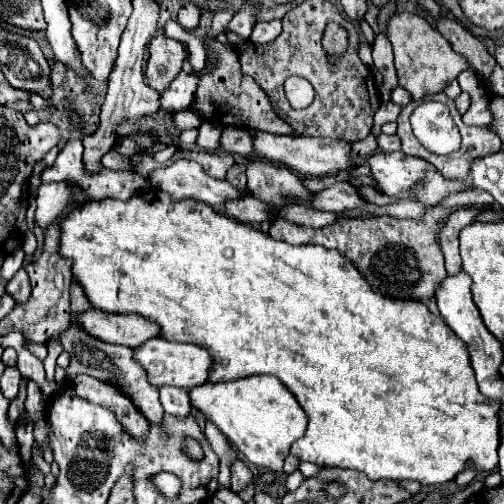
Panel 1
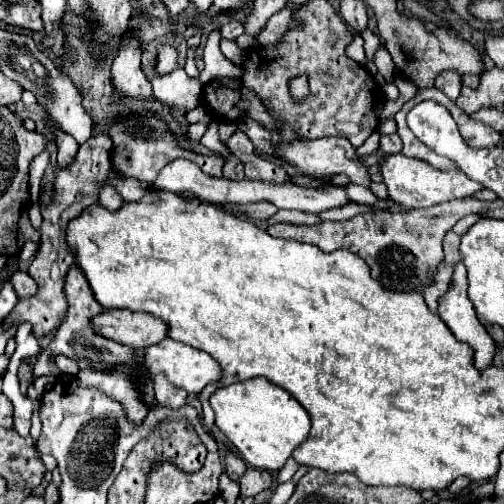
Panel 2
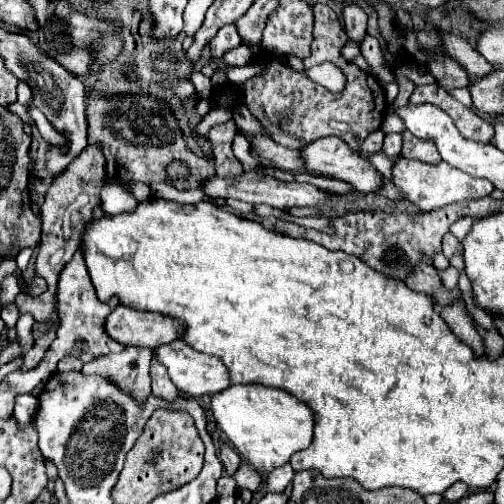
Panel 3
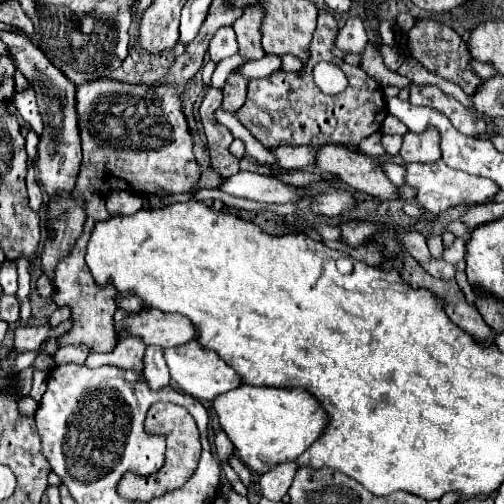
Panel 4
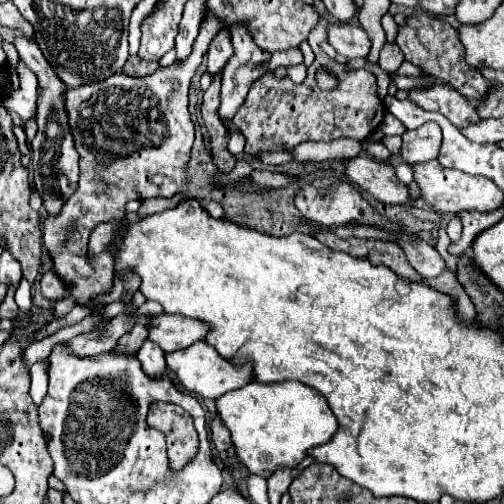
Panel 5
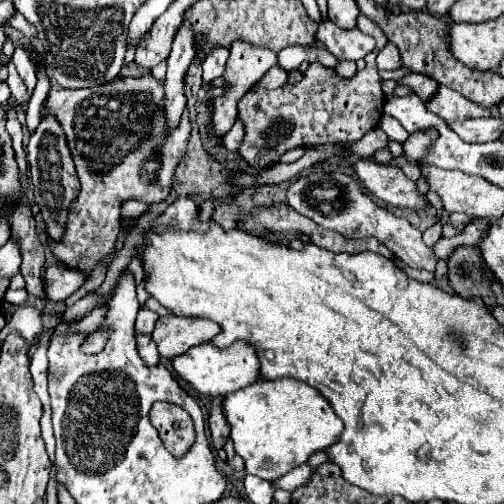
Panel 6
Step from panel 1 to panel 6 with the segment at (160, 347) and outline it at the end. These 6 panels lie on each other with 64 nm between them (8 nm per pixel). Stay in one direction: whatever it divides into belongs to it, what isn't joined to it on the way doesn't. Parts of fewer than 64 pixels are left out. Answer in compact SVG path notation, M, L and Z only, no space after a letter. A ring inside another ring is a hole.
M210 342L192 346L188 352L170 358L174 370L178 372L178 376L182 380L186 380L188 384L192 384L192 388L204 396L216 398L216 396L226 396L234 390L240 390L244 386L250 386L258 380L260 372L260 362L258 356L254 352L252 346L248 346L246 342L236 342L232 348L228 350L220 350L216 346L212 346Z

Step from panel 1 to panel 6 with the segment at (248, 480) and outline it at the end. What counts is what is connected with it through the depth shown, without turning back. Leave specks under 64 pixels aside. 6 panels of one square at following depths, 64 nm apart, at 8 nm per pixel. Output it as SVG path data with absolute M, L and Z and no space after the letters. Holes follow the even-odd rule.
M222 398L212 400L208 426L210 426L210 432L212 432L210 436L212 436L214 448L224 448L226 440L230 438L230 428L228 428L228 422L224 420L224 414L222 414Z

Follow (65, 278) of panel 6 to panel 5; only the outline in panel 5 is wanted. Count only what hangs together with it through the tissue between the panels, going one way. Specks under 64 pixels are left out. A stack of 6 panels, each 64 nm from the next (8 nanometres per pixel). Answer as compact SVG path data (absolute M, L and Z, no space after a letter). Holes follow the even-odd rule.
M46 272L46 274L42 276L40 288L42 288L44 298L48 298L48 300L52 300L52 302L64 298L64 286L60 284L60 280L56 280L56 274L54 274L54 272Z

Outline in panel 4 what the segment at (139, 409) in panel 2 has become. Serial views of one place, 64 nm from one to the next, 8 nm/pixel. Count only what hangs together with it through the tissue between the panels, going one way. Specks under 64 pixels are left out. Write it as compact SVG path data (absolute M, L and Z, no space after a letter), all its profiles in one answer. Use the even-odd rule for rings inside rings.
M128 338L128 340L118 340L118 346L114 352L108 354L90 354L86 358L88 368L100 368L100 366L116 366L120 370L134 368L134 374L140 376L144 370L144 352L146 346L140 340Z

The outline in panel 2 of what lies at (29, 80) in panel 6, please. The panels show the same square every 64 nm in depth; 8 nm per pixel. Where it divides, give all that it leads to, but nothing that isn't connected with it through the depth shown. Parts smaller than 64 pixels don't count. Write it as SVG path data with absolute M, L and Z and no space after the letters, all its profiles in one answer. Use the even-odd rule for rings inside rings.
M54 128L50 132L54 132L56 142L58 142L58 162L54 166L54 174L60 174L64 168L68 168L76 160L76 154L78 154L80 146L70 134L64 134L64 132L54 130Z

